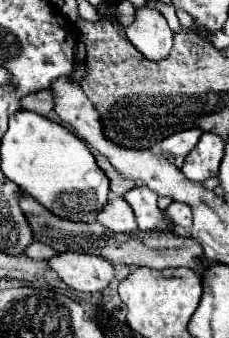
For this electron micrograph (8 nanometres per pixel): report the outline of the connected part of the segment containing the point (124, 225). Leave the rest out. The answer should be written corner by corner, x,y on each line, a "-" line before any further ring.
122,198
108,202
108,204
102,208
102,212
98,214
98,222
100,222
102,226
106,226
108,230
112,230
112,232
132,234
132,232
136,230
134,214
132,214
128,202
122,200

